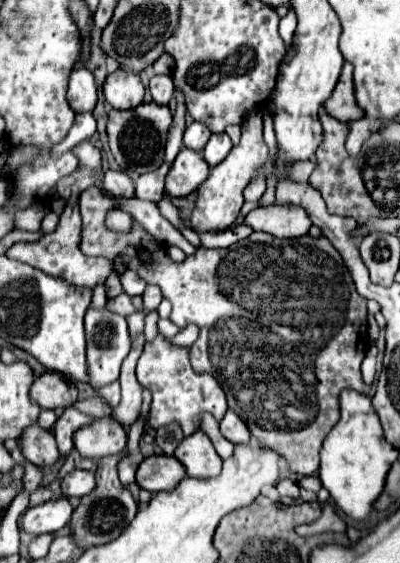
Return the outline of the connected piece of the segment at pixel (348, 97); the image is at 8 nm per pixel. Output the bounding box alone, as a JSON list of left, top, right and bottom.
[326,63,364,121]

